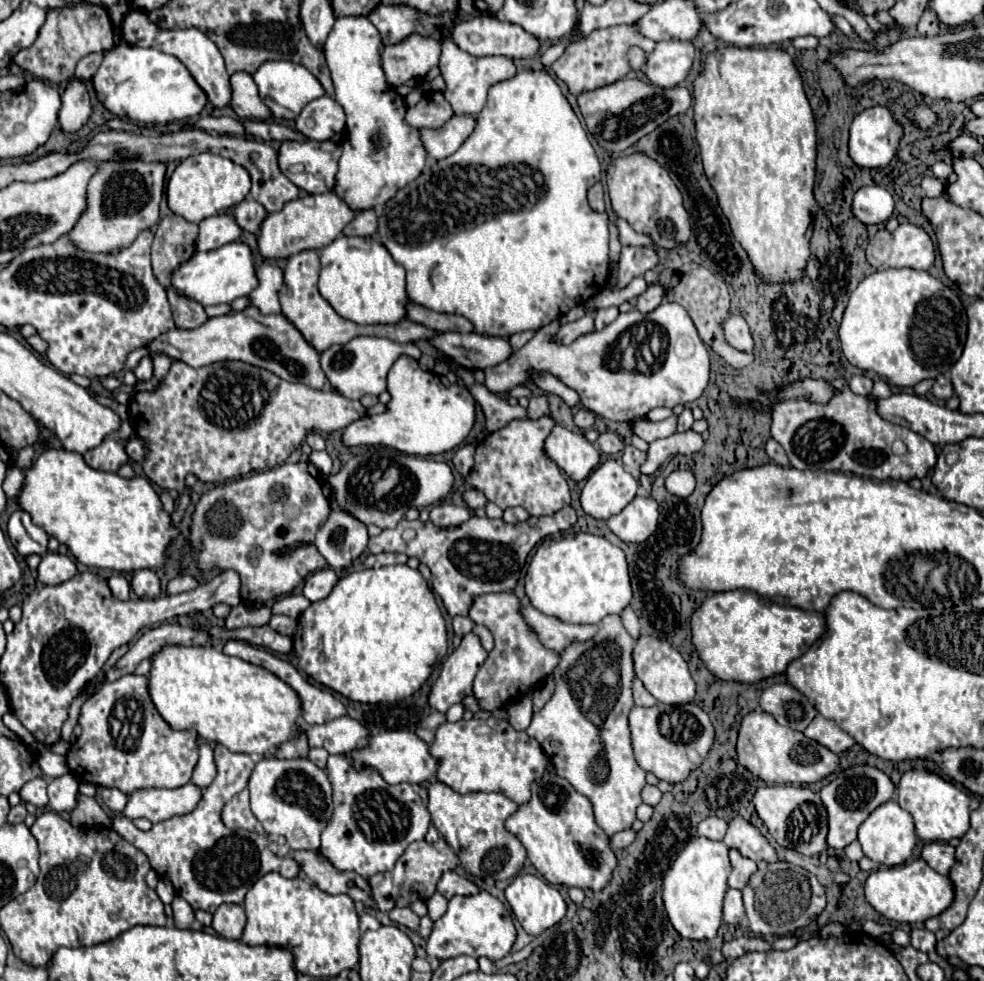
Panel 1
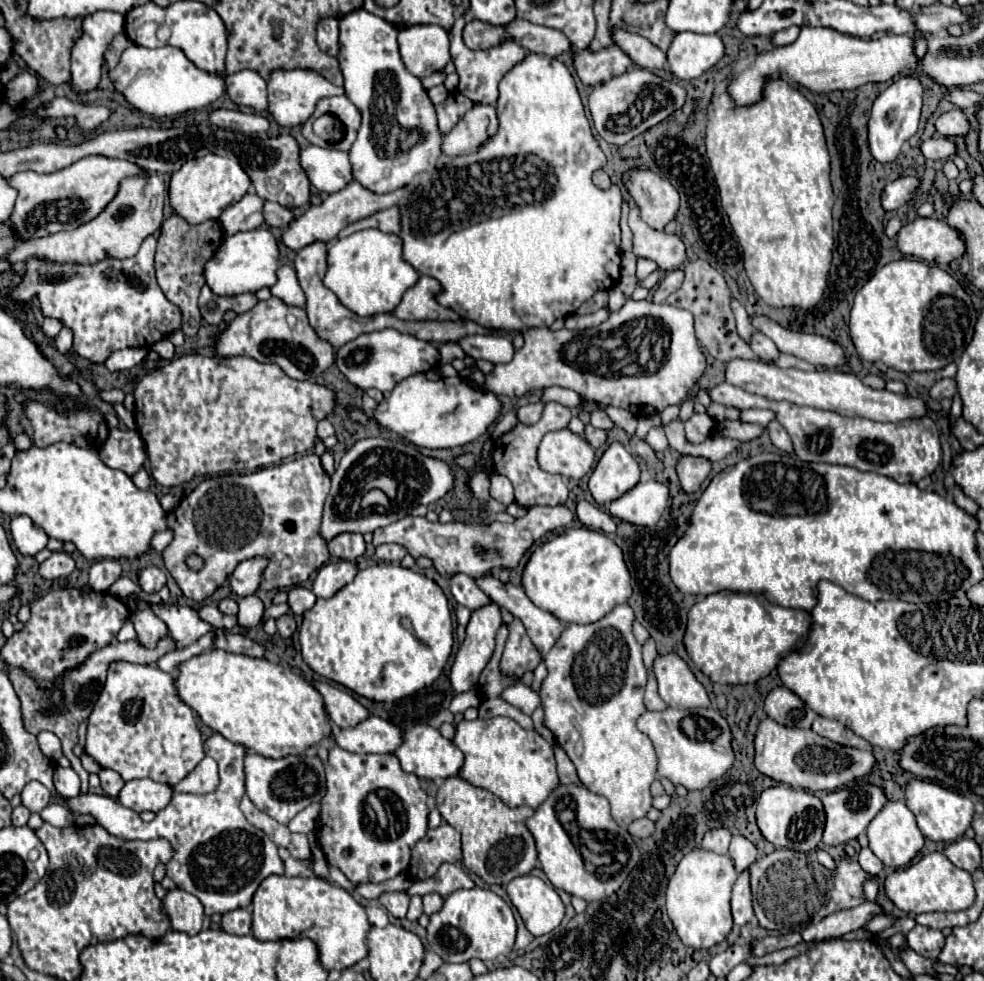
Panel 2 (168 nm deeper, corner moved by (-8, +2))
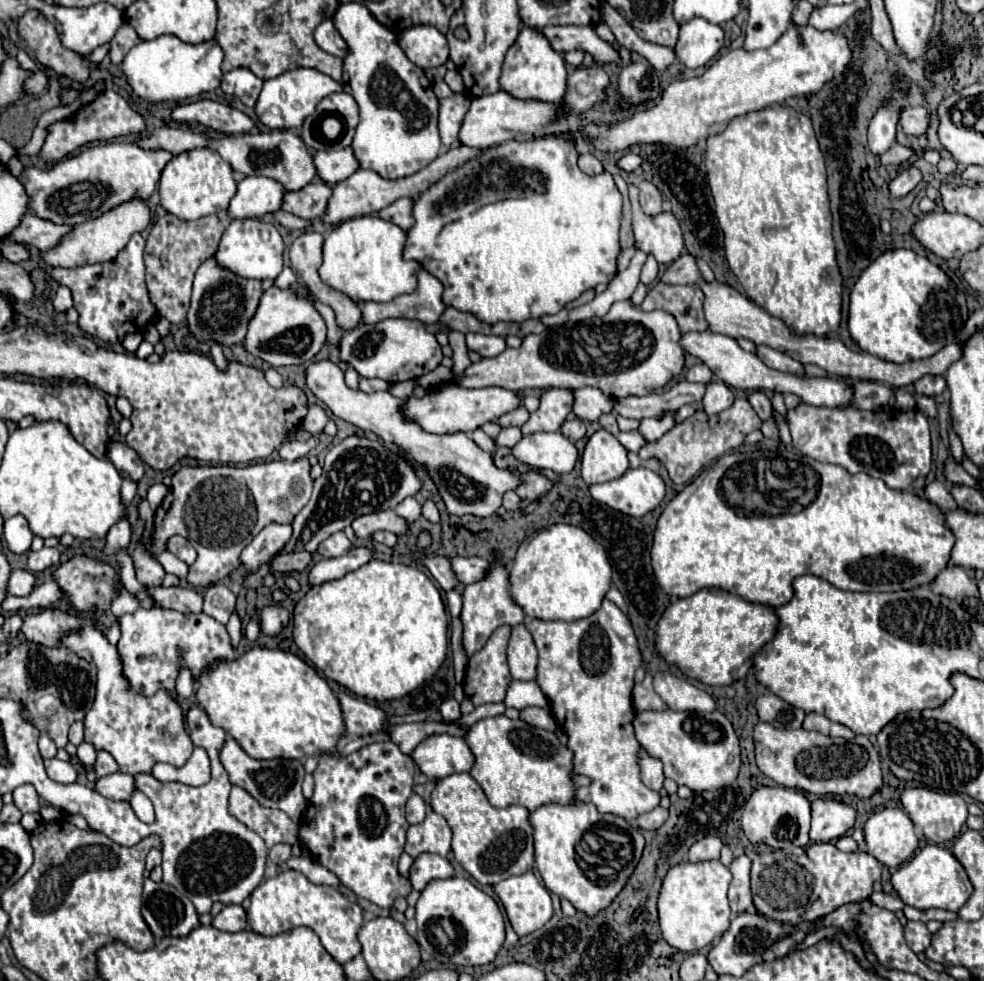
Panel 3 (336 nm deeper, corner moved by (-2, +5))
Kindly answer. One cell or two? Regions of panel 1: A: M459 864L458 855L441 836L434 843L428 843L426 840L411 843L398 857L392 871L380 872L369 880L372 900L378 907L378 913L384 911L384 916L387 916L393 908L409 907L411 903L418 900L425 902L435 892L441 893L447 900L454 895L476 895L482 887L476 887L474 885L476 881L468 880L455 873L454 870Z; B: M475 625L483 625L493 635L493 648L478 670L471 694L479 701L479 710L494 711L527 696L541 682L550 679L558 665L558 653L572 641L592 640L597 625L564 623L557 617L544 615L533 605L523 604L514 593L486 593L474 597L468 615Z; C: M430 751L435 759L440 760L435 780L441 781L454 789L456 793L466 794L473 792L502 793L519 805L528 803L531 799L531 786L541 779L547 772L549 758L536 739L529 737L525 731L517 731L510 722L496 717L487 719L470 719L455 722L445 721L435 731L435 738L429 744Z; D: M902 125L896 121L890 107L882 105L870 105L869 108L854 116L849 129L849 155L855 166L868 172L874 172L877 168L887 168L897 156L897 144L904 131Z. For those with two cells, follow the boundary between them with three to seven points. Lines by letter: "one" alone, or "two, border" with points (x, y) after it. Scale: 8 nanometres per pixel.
A: two, border (453, 870), (447, 870), (439, 877), (435, 884), (436, 891)
B: two, border (523, 604), (518, 609), (518, 612), (529, 629), (547, 648), (557, 653)
C: one
D: one

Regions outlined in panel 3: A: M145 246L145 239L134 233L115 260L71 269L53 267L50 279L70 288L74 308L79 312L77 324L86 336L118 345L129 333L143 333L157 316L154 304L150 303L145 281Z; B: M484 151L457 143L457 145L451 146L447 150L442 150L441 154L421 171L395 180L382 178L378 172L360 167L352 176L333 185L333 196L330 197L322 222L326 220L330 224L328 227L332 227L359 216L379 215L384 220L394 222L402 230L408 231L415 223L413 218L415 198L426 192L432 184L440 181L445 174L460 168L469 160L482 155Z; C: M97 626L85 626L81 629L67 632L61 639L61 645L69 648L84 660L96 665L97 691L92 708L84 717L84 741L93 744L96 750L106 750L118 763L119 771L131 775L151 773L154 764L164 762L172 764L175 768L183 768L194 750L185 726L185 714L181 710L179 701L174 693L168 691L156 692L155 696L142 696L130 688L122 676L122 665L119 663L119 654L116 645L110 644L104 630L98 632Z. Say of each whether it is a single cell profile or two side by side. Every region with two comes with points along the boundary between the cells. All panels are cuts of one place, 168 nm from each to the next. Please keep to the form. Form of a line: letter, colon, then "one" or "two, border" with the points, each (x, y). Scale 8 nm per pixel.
A: one
B: two, border (414, 198), (412, 196), (402, 196), (386, 205), (378, 214)
C: one

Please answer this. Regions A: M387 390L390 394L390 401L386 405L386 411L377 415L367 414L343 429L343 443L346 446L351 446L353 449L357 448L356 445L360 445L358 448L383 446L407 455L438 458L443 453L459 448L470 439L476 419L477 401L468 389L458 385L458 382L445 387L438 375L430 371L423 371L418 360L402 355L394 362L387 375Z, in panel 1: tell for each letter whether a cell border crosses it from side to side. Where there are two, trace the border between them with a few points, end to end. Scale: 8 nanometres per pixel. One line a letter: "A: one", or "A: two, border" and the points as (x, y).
A: one

